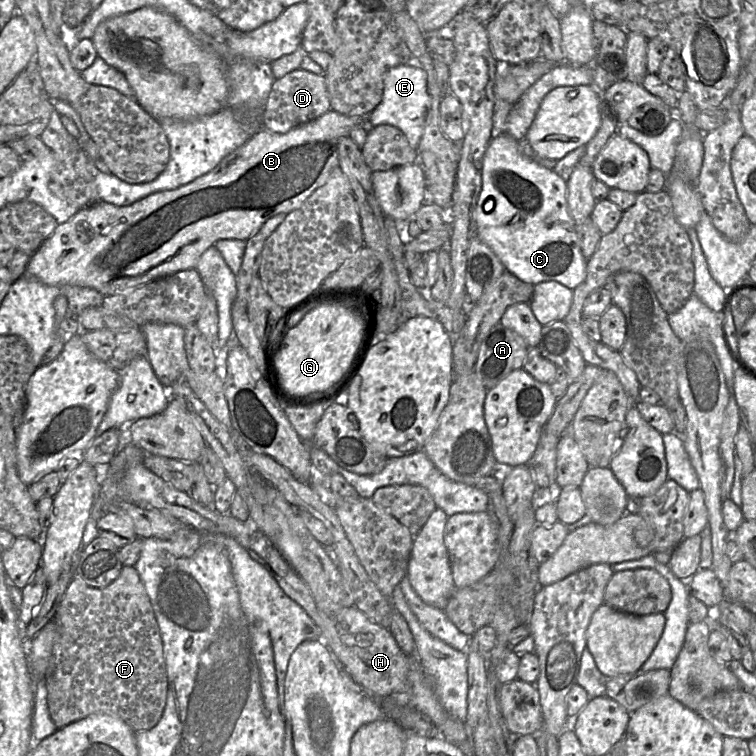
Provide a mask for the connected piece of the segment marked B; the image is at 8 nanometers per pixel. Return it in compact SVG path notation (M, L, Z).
M330 109L320 117L305 124L296 126L286 133L276 133L261 128L256 131L244 144L242 144L232 153L225 156L214 169L185 185L173 190L153 193L129 206L116 206L107 202L98 201L81 208L69 221L59 224L55 228L52 235L47 238L43 244L31 255L25 275L35 278L43 284L50 286L73 285L90 287L97 290L103 296L111 296L132 291L135 288L149 282L180 271L195 269L201 254L211 246L214 246L218 240L237 239L246 241L257 233L269 218L281 213L289 214L290 212L299 209L305 200L317 188L323 186L327 182L331 172L339 166L339 139L349 136L351 130L355 126L362 124L364 117L366 116L349 117Z

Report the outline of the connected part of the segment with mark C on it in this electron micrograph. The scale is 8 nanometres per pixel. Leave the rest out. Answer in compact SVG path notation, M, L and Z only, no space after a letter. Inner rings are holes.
M509 133L492 137L484 154L482 165L482 188L474 211L477 225L477 237L488 245L505 269L520 280L537 284L543 281L556 281L574 289L586 278L587 259L579 246L576 224L571 217L567 204L567 182L554 170L548 169L526 157L519 141ZM493 199L490 212L484 210L484 204Z

